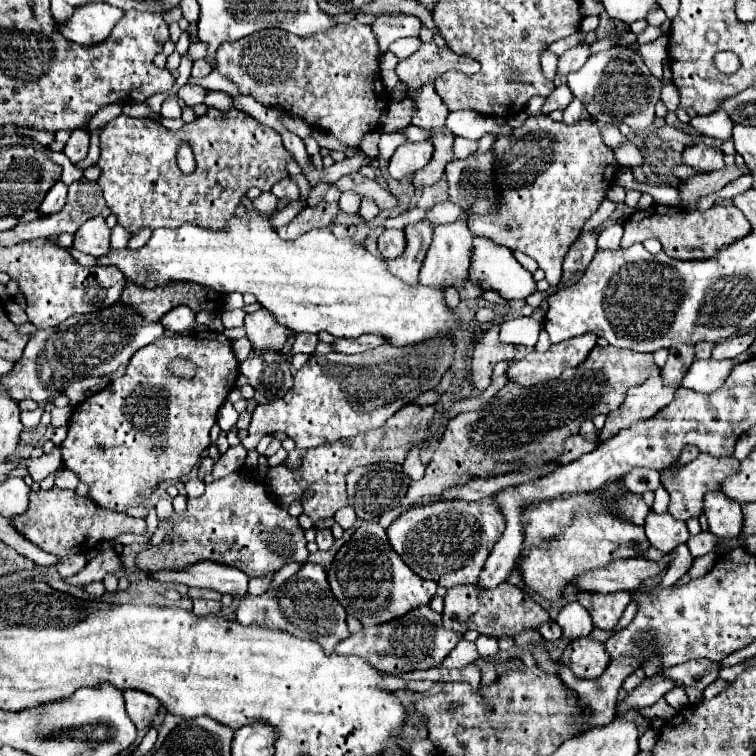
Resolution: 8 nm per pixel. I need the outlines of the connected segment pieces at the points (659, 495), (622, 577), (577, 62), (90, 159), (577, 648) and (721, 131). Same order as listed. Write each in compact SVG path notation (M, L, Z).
M658 487L658 489L656 489L656 499L654 499L652 511L654 511L654 513L666 513L666 511L668 511L668 503L670 503L668 491L666 491L664 487Z
M674 551L664 555L662 561L654 563L642 557L636 559L616 559L604 569L590 571L574 581L576 587L586 589L586 591L596 591L596 593L614 593L614 591L636 591L644 581L658 577L660 571L668 569Z
M580 43L580 45L568 49L564 55L560 55L556 73L558 73L558 75L568 75L568 73L580 69L582 63L586 63L588 57L590 57L590 47L588 47L586 43Z
M96 131L96 133L92 133L92 135L90 135L90 145L88 155L84 160L76 164L77 168L85 170L90 166L97 164L98 157L100 157L99 135L100 131Z
M588 637L572 641L560 655L560 663L570 667L578 679L598 679L610 663L610 657L602 643Z
M714 111L704 115L704 121L690 121L694 129L698 129L706 137L714 137L718 141L732 141L732 121L728 121L724 111Z

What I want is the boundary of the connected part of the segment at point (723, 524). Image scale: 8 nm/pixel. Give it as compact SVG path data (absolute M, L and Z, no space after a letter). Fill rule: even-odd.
M722 491L708 493L704 497L704 515L713 534L724 538L739 536L742 529L742 505L724 497Z

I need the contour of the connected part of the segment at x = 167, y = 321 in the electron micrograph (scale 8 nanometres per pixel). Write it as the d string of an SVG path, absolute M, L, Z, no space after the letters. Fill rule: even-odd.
M180 305L180 307L176 307L174 311L168 311L168 313L160 319L160 325L162 325L164 329L168 329L168 331L178 333L178 331L184 331L184 329L188 329L188 327L194 327L196 323L194 323L194 313L192 313L186 305Z

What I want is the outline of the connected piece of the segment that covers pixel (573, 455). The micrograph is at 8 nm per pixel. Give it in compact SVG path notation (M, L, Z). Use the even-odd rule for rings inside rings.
M572 435L572 437L568 437L566 443L564 443L564 455L560 455L556 461L558 461L558 463L576 461L578 457L582 457L582 455L590 453L592 449L596 449L596 445L598 445L598 441L596 441L596 443L588 443L588 441L586 441L584 437L580 437L580 435Z

